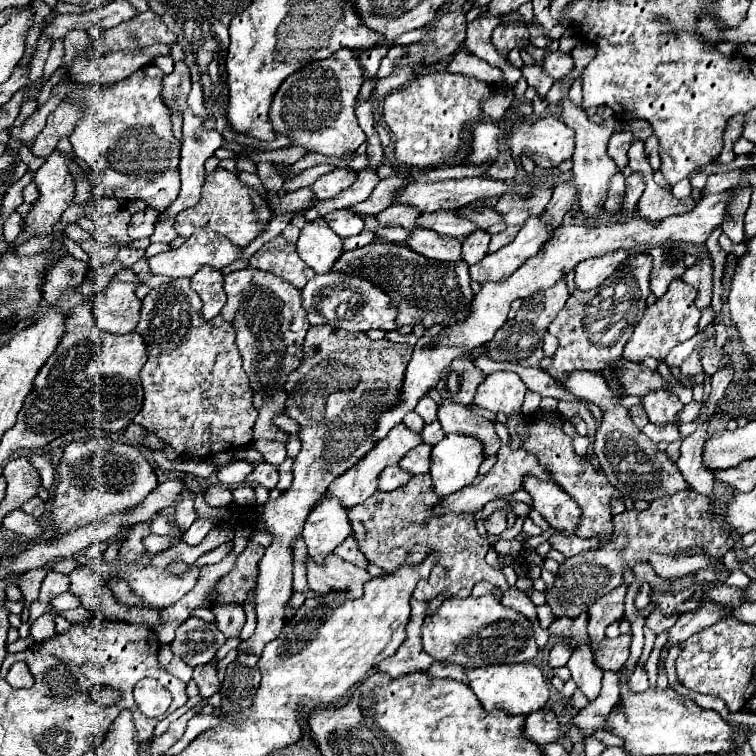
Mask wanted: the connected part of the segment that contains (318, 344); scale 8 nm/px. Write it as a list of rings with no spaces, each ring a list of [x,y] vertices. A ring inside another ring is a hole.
[[[316,325],[308,329],[306,341],[304,341],[304,359],[300,361],[300,367],[292,375],[288,375],[288,383],[286,383],[288,399],[284,401],[284,413],[300,425],[298,439],[302,441],[302,449],[294,457],[294,465],[292,465],[294,479],[292,479],[290,489],[282,493],[276,501],[270,501],[264,505],[262,521],[266,523],[266,529],[274,535],[274,541],[266,549],[260,561],[260,575],[258,575],[258,587],[256,587],[258,627],[256,627],[256,633],[248,641],[238,645],[238,651],[250,651],[254,655],[260,655],[264,645],[280,635],[280,629],[284,625],[284,609],[292,595],[294,539],[302,533],[304,521],[310,515],[314,503],[322,501],[326,487],[338,475],[342,475],[352,465],[356,465],[376,445],[376,439],[372,439],[372,419],[376,419],[376,415],[380,415],[384,407],[392,407],[392,399],[400,395],[400,387],[404,385],[404,371],[406,371],[410,357],[412,357],[410,345],[390,343],[386,339],[372,341],[366,337],[366,333],[350,333],[340,327],[332,327],[332,325]]]

